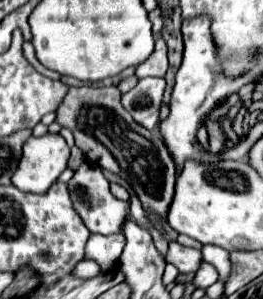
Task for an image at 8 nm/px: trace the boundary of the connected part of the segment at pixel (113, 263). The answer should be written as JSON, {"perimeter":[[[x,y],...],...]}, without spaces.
{"perimeter":[[[121,233],[91,235],[85,245],[85,257],[97,261],[103,267],[103,271],[111,271],[117,267],[123,247],[125,247],[125,237],[121,237]]]}

